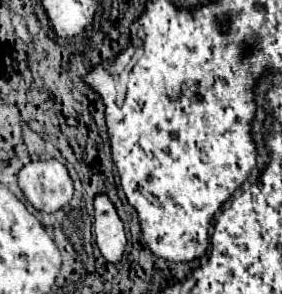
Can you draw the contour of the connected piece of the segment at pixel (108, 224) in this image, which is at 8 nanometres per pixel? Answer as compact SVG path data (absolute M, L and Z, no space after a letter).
M105 193L95 197L93 233L95 233L95 241L97 241L101 255L109 263L117 263L125 251L127 239L125 239L123 221L119 219L115 205L111 203L111 199Z

